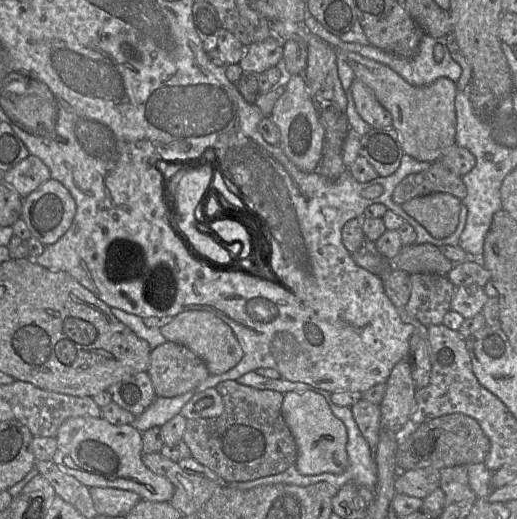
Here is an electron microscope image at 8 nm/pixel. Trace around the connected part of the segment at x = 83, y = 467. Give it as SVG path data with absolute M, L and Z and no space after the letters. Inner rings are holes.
M70 417L60 426L52 461L87 487L113 487L136 492L142 499L170 502L174 485L142 462L142 432L130 425L114 425L103 417Z

